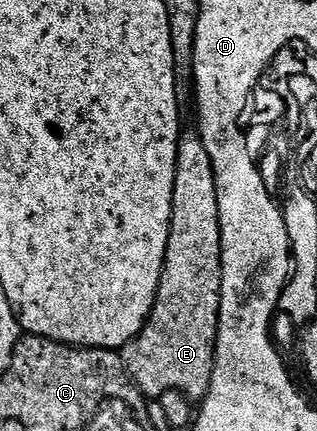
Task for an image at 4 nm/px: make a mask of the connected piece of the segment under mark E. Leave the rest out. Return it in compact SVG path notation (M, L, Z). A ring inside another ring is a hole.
M184 132L179 139L177 171L173 183L173 211L169 227L169 247L165 251L165 263L161 271L161 283L157 287L155 302L149 319L139 336L121 350L123 364L140 393L157 399L165 391L177 391L192 399L207 396L215 362L215 344L219 334L219 308L221 307L221 283L223 282L223 252L221 251L221 223L217 203L217 179L213 171L213 159L205 151L205 143L198 132Z

